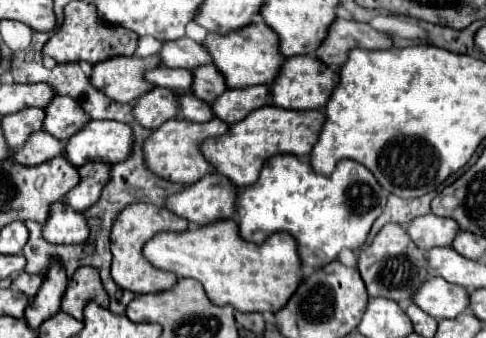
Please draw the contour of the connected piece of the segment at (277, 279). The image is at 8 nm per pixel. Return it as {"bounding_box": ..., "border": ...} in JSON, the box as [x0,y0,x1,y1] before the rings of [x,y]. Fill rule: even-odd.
{"bounding_box":[144,219,302,313],"border":[[[232,219],[184,233],[160,233],[144,245],[144,257],[158,269],[200,281],[212,303],[232,305],[242,313],[280,311],[302,279],[298,243],[290,233],[274,233],[262,245],[254,245],[240,237]]]}

